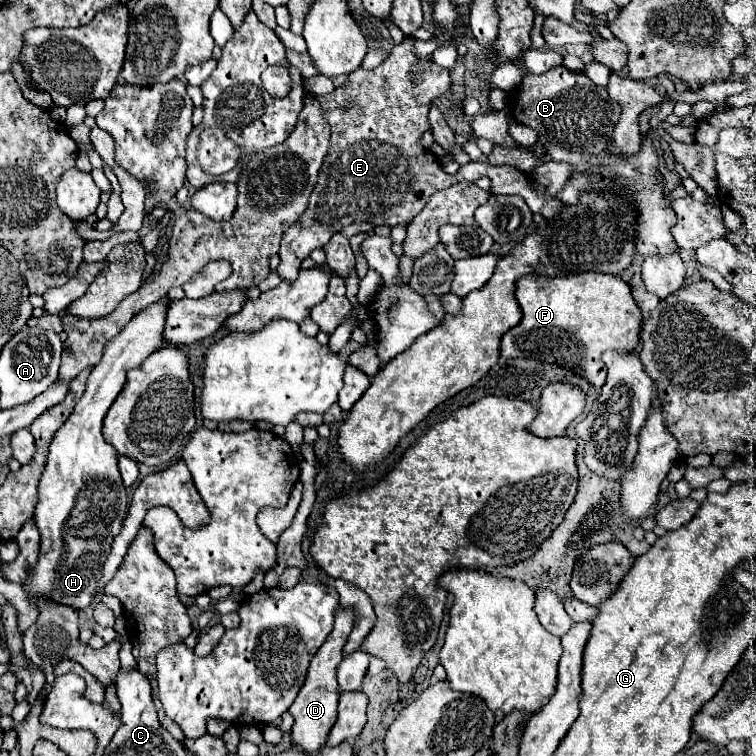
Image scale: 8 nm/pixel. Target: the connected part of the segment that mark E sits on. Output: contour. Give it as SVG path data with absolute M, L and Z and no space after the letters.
M429 63L425 67L425 87L417 85L417 97L409 97L409 65L379 65L377 69L355 69L353 73L347 75L345 83L335 87L333 93L329 95L319 95L317 101L323 107L323 115L327 119L327 123L331 125L331 149L323 161L323 167L319 171L319 181L315 185L315 191L311 193L309 199L309 207L305 209L305 213L301 215L301 219L287 229L287 233L281 239L281 263L277 267L279 275L287 281L293 281L299 273L301 261L317 247L323 247L335 233L341 231L343 225L349 225L353 221L369 221L373 225L399 225L399 223L409 223L429 201L429 197L439 191L449 187L451 183L457 181L467 181L467 183L475 183L481 175L487 175L491 179L491 189L493 195L521 195L525 199L525 203L529 205L529 209L533 213L541 213L547 221L557 217L561 213L561 209L565 207L565 203L557 197L541 197L539 193L533 193L533 189L529 189L529 185L525 185L525 175L511 167L511 165L491 165L491 163L483 163L483 161L471 161L469 165L461 167L455 175L447 175L441 169L439 159L423 149L419 145L421 133L425 133L429 129L427 123L427 113L429 107L433 103L435 97L441 97L449 91L451 79L449 79L449 71L437 67L435 63Z

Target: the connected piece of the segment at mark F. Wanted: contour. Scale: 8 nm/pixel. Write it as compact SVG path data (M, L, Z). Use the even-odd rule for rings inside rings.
M525 275L517 279L515 295L523 311L523 321L503 335L503 357L535 357L539 361L551 361L583 375L595 387L601 387L605 383L601 353L607 349L633 351L639 343L641 311L631 297L631 287L619 275Z

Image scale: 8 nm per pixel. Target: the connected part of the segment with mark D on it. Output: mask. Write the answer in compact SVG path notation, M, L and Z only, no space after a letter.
M337 607L335 609L335 625L333 631L329 633L329 637L325 639L325 643L317 649L317 653L313 655L309 669L307 669L307 677L305 683L301 687L301 691L297 693L297 699L291 705L291 713L295 717L293 729L291 729L291 739L295 745L305 747L305 751L309 753L317 753L319 747L325 743L329 729L333 727L333 723L337 721L337 703L339 703L339 685L335 679L335 669L343 659L343 645L347 641L347 635L353 627L353 609L347 607Z

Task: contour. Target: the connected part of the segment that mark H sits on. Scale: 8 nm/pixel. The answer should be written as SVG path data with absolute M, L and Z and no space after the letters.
M163 297L139 311L125 329L109 341L103 359L93 367L87 389L69 419L55 433L47 465L39 481L39 501L33 513L41 535L39 561L23 581L23 591L39 609L37 601L53 601L73 609L85 609L95 599L103 563L109 557L113 539L127 517L127 493L117 469L117 451L103 437L103 419L125 385L125 373L159 349L169 299Z

